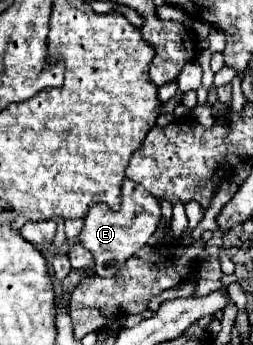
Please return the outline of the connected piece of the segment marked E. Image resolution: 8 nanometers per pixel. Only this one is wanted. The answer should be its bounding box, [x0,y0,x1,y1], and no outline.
[78,179,160,277]

